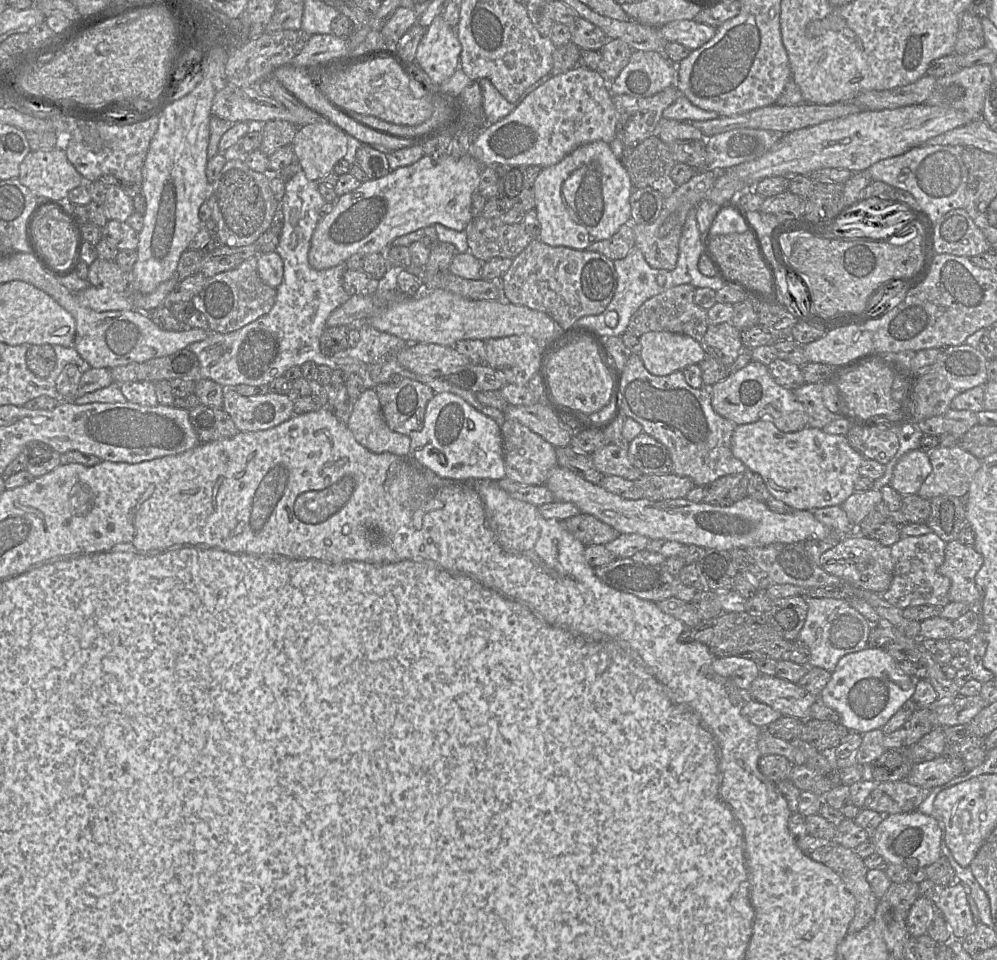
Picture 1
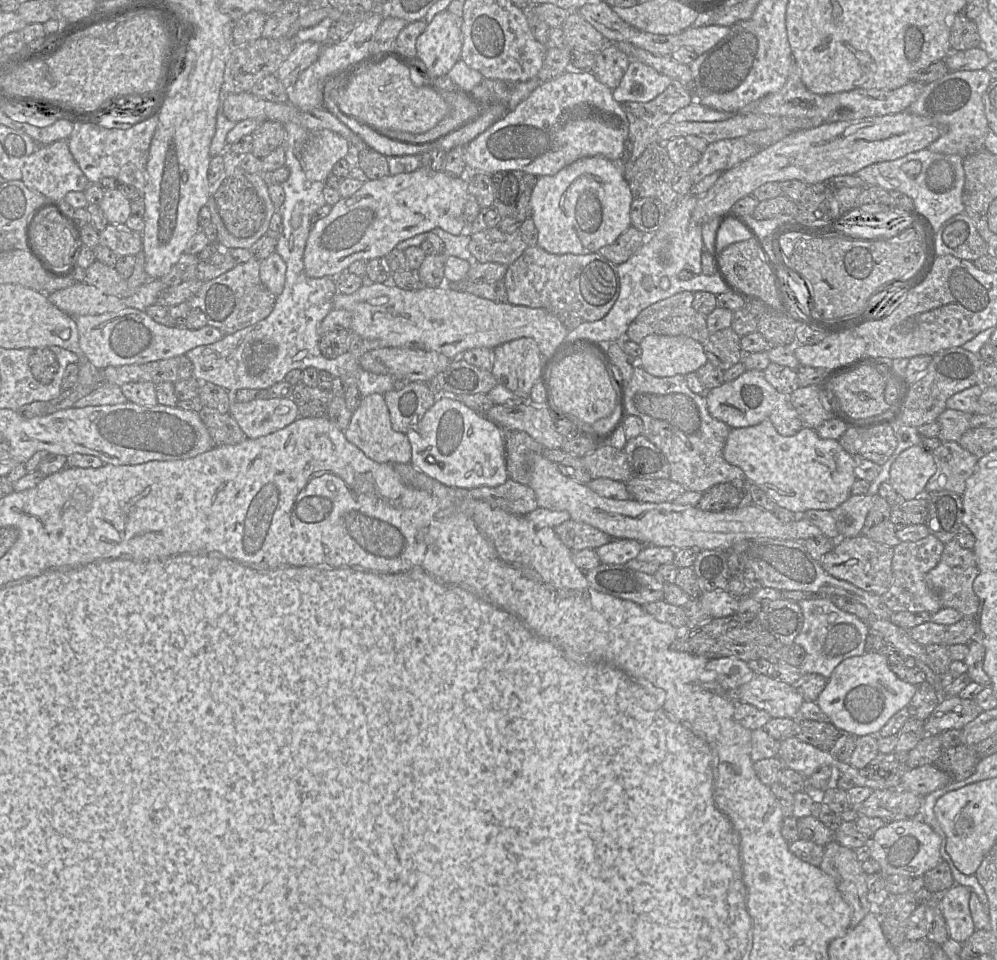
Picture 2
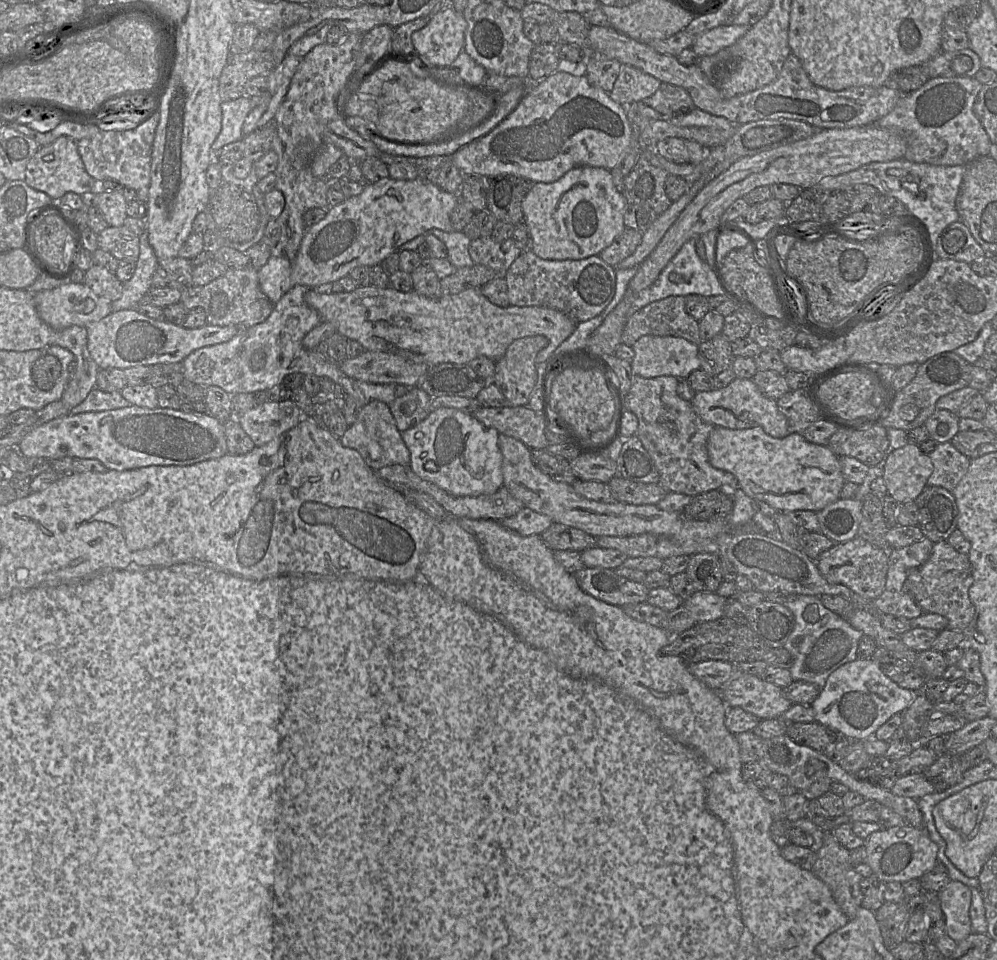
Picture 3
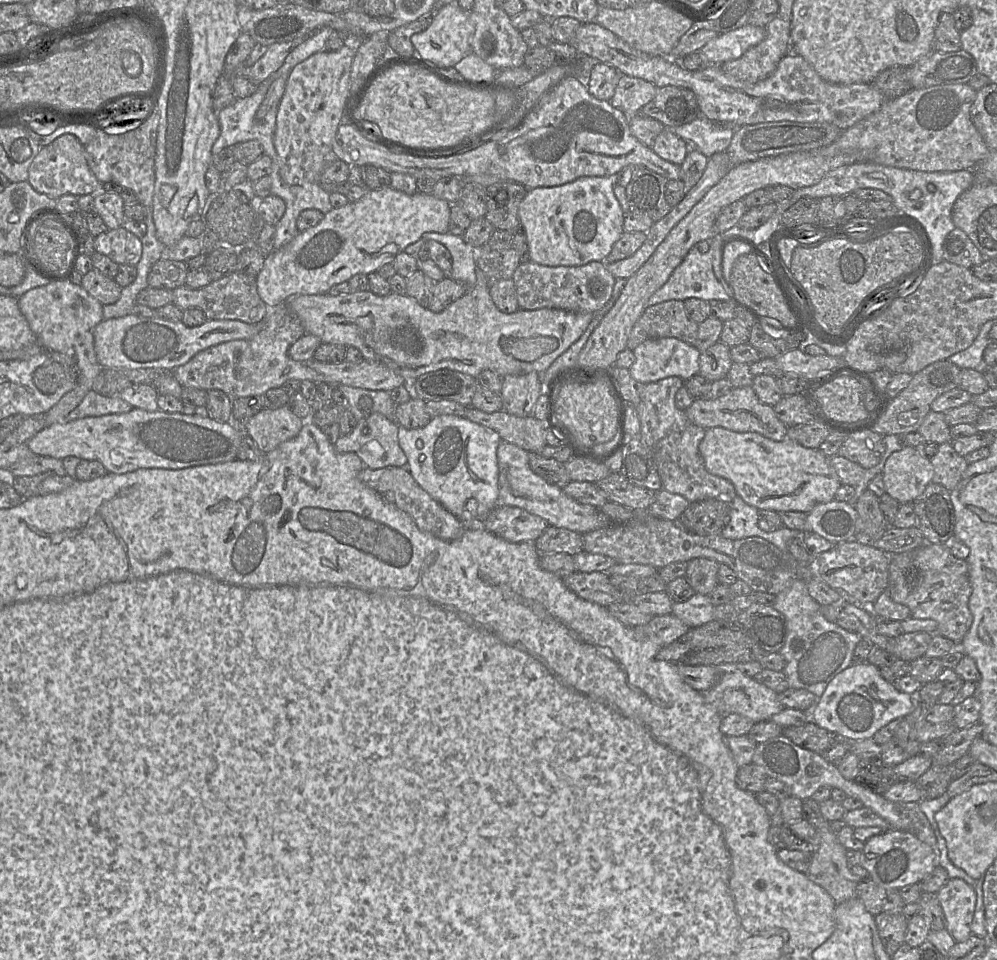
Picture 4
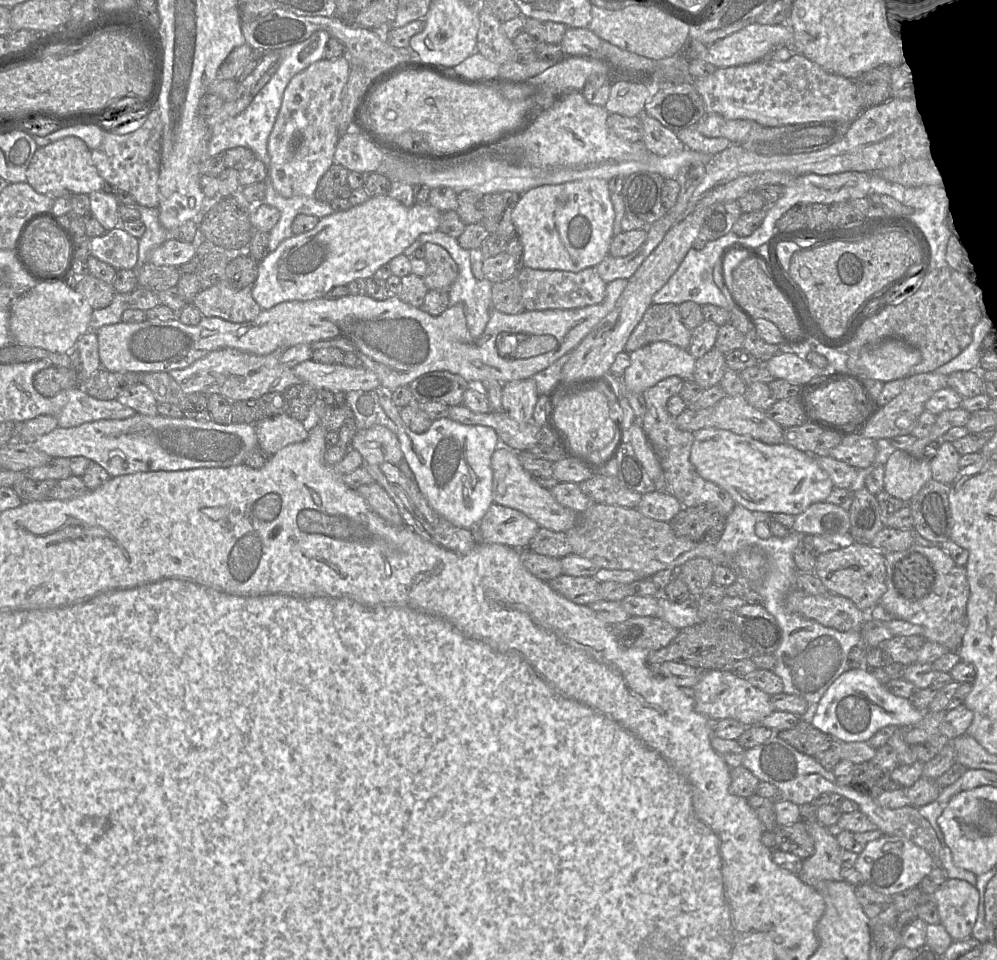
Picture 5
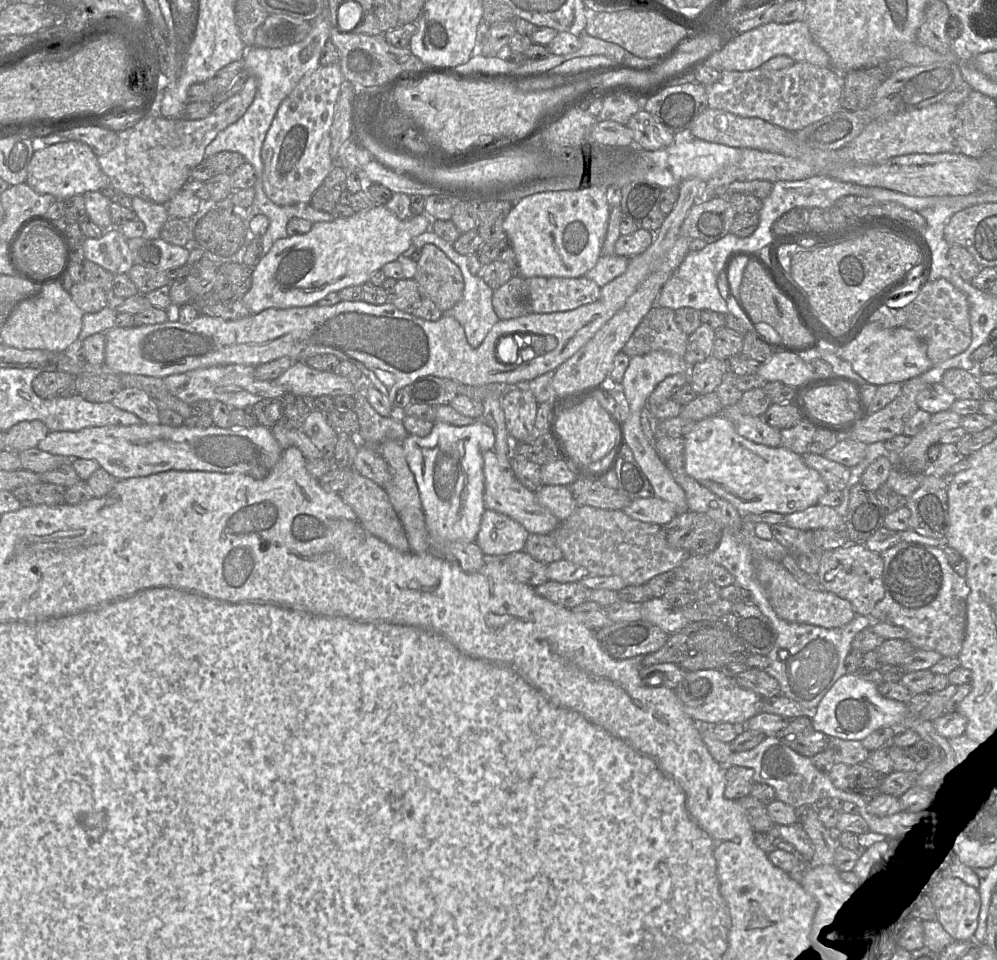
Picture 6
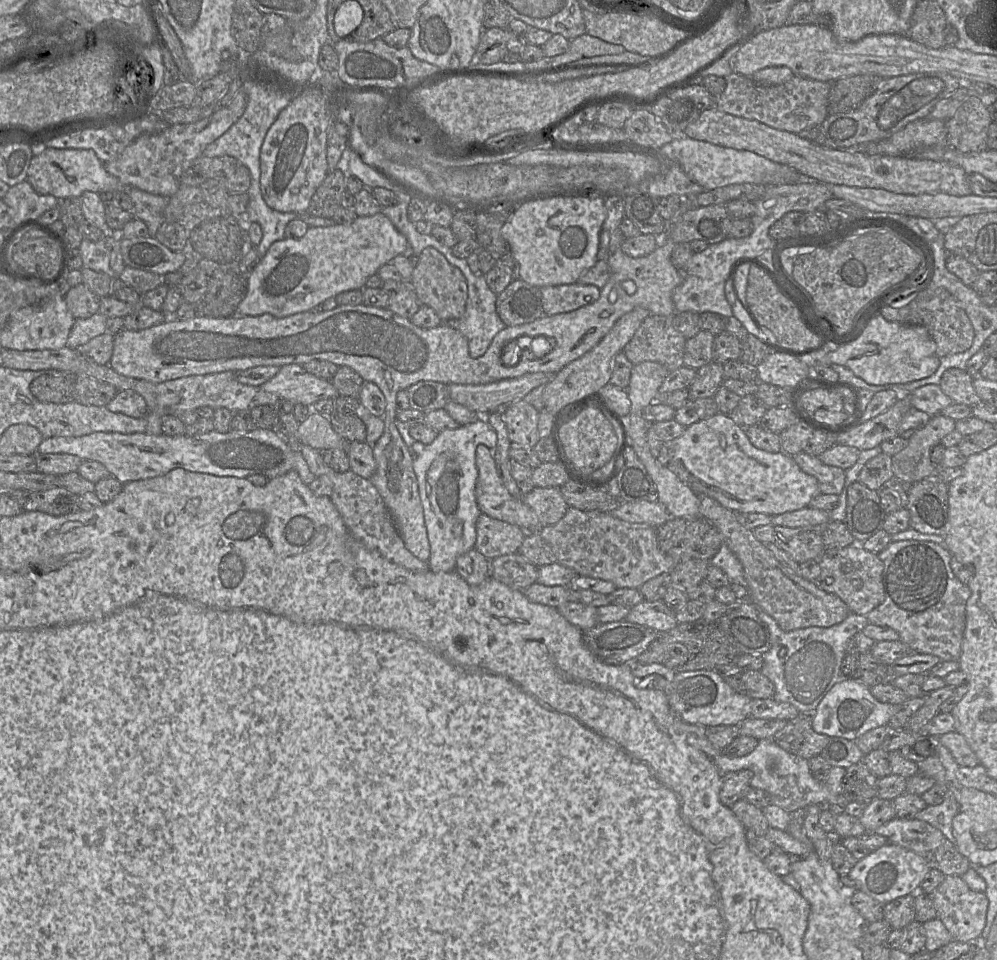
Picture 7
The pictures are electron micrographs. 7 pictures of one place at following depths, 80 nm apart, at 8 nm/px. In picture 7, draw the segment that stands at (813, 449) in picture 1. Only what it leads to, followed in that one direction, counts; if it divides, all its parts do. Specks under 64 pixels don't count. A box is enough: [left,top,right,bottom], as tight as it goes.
[668,412,821,516]

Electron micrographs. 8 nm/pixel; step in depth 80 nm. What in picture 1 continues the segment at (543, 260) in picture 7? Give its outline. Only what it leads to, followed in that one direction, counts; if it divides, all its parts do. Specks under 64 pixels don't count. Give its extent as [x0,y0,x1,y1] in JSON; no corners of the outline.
[534,141,633,250]

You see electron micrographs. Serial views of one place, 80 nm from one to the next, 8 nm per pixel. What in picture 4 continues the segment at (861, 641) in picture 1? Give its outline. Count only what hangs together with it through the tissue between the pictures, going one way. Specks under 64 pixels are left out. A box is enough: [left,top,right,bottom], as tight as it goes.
[773,579,862,698]

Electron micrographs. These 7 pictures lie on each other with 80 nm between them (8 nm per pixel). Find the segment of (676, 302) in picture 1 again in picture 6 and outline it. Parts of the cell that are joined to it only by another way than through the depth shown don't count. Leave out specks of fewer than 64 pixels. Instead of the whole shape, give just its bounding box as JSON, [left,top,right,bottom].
[622,305,688,357]

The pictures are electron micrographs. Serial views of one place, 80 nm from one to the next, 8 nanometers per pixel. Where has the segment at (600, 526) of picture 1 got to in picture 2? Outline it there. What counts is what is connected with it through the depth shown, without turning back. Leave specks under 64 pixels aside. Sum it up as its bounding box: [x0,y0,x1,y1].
[553,519,612,551]

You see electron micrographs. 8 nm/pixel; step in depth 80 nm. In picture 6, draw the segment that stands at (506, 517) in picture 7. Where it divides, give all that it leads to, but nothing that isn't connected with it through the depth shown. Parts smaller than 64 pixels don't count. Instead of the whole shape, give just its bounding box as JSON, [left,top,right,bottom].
[482,450,561,534]

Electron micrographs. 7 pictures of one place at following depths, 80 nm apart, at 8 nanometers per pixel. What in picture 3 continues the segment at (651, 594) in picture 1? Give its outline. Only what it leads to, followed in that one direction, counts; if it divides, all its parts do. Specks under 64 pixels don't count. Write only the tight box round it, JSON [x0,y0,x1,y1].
[573,567,650,607]

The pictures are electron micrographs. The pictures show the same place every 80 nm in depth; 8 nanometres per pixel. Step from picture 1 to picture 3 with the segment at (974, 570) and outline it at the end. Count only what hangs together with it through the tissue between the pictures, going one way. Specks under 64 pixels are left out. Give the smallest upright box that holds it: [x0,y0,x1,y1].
[906,541,975,631]

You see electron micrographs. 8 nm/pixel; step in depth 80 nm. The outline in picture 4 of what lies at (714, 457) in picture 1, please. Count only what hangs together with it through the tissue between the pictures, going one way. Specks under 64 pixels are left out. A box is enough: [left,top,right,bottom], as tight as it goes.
[635,376,737,503]

